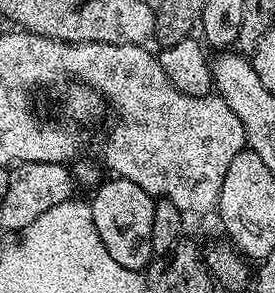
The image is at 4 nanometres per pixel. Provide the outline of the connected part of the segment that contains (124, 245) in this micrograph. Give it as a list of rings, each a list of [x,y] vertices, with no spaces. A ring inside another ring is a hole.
[[[111,177],[108,180],[108,183],[100,182],[94,188],[95,196],[89,199],[93,225],[97,227],[97,237],[101,237],[101,245],[105,245],[105,249],[109,249],[109,257],[113,257],[113,261],[117,261],[117,265],[130,271],[142,272],[153,258],[150,237],[152,236],[153,211],[156,200],[149,193],[145,193],[145,189],[141,189],[141,185],[133,185],[133,181],[118,177]]]

